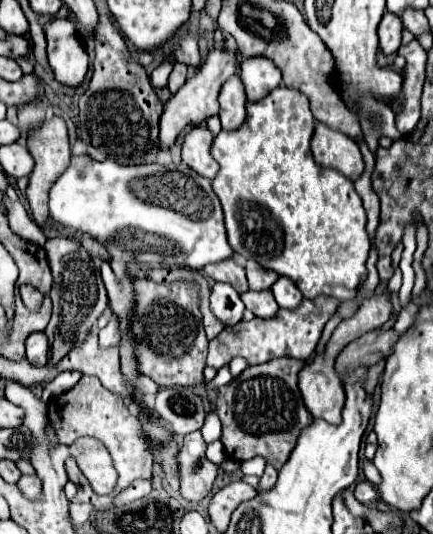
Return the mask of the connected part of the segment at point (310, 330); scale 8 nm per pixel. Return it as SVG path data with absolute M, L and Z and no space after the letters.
M313 298L313 300L301 300L301 306L297 310L279 310L273 318L253 318L251 322L239 322L235 330L239 332L233 336L233 328L225 328L215 340L209 342L209 356L207 356L207 366L219 370L221 366L229 364L231 358L243 356L249 364L263 364L273 358L289 356L289 358L299 358L307 360L313 356L315 346L323 334L323 326L327 320L333 316L337 310L339 300L335 298Z

